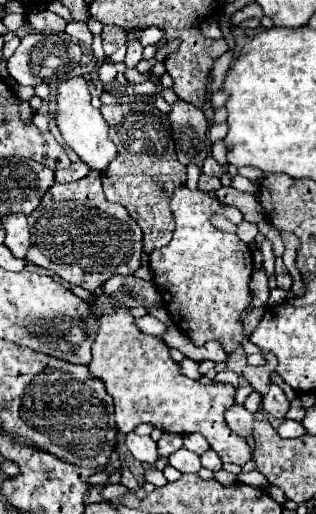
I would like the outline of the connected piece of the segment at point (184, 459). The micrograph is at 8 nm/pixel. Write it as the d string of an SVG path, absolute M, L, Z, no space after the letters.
M181 447L177 453L169 455L169 465L181 473L199 473L199 469L201 469L199 457L193 455L191 451L187 451L185 447Z

